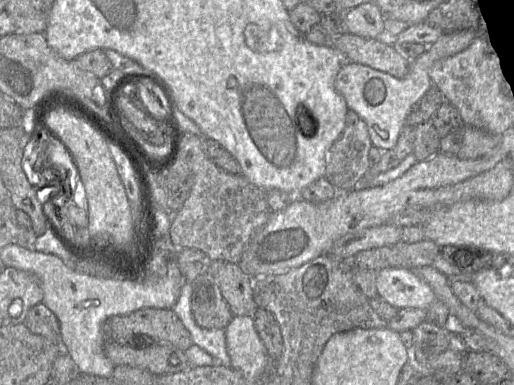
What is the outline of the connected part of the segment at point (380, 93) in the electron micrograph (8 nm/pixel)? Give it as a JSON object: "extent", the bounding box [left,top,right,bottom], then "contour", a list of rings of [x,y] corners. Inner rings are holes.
{"extent":[335,29,476,150],"contour":[[[476,29],[443,33],[420,57],[411,62],[410,70],[403,78],[363,64],[345,62],[336,76],[335,89],[345,99],[348,110],[357,113],[366,123],[372,146],[379,150],[391,150],[406,125],[411,107],[432,87],[430,70],[434,63],[465,50],[475,39]]]}

